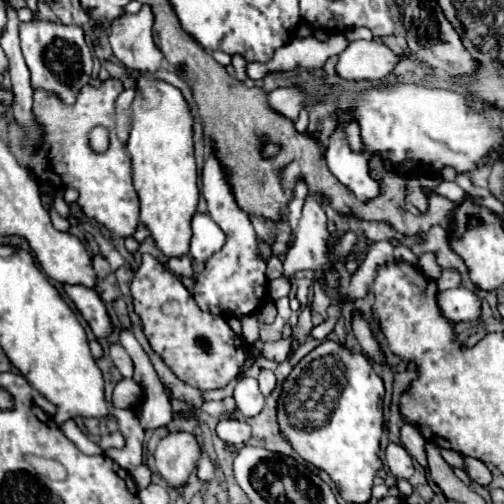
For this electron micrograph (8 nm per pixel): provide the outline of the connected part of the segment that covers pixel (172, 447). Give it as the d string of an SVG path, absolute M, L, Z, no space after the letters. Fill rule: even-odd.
M176 432L168 434L160 440L154 452L156 472L164 478L164 482L178 490L186 484L188 476L192 474L196 460L200 456L200 444L196 442L194 434Z

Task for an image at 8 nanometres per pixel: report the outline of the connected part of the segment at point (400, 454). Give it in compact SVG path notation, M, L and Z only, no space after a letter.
M388 444L384 450L384 462L388 464L392 476L396 480L408 480L414 474L412 458L400 444Z

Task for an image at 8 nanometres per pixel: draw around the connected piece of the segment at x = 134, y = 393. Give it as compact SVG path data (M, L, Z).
M124 378L122 382L118 382L118 386L114 388L114 396L112 402L118 408L132 408L132 404L136 404L136 400L140 400L140 386L132 380L132 378Z

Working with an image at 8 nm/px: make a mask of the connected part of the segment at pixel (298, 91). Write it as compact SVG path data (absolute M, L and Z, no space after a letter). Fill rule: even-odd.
M290 86L290 88L276 88L276 90L272 90L270 96L268 96L268 102L282 116L286 116L290 120L296 120L298 112L304 106L304 98L306 98L306 94L304 94L302 88Z

